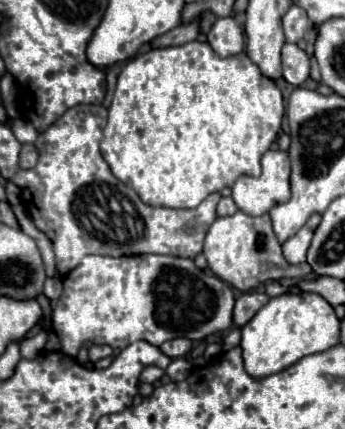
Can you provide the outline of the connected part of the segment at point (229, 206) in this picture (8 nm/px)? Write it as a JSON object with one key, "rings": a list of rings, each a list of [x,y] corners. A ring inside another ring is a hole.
{"rings":[[[221,197],[219,205],[217,205],[217,215],[219,217],[225,217],[225,215],[233,215],[237,211],[237,205],[231,197]]]}

